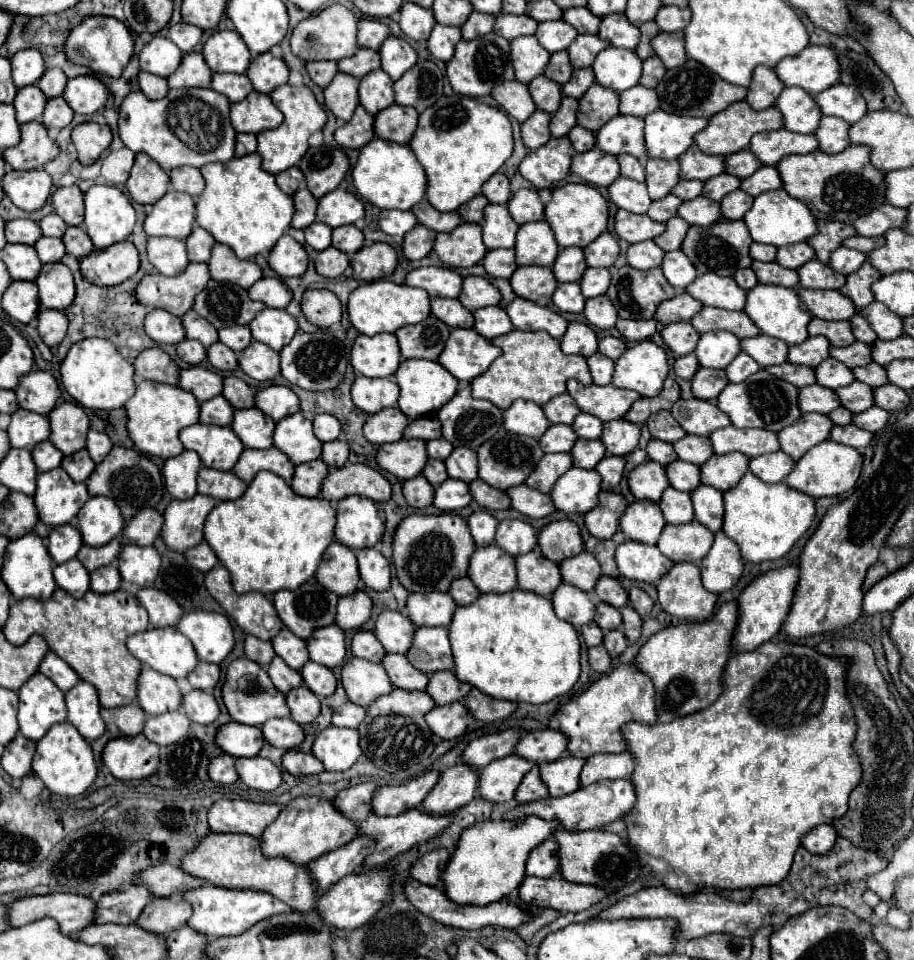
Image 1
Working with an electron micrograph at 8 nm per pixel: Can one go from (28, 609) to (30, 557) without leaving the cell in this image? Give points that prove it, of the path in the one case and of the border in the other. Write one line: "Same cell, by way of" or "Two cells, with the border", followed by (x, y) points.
Two cells, with the border (13, 600), (19, 601), (29, 598), (47, 600), (58, 587)

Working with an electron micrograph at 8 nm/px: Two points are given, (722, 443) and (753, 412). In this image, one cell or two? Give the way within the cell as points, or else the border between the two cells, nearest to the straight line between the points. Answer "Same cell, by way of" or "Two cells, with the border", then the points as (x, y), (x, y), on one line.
Two cells, with the border (732, 425), (742, 429), (760, 428), (778, 433)

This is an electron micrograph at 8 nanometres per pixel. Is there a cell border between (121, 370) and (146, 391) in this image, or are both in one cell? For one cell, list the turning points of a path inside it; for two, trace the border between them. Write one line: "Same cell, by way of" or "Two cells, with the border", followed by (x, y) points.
Two cells, with the border (124, 407), (124, 405), (135, 395), (137, 382)

